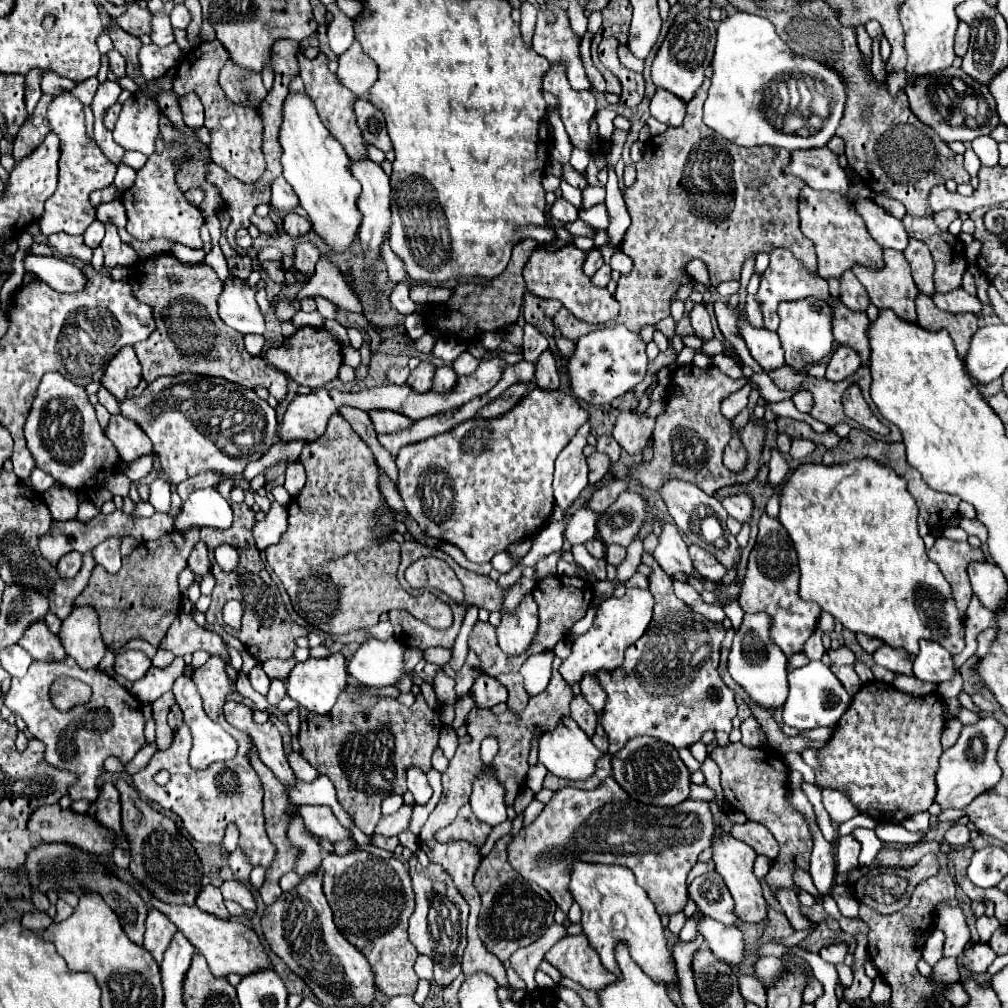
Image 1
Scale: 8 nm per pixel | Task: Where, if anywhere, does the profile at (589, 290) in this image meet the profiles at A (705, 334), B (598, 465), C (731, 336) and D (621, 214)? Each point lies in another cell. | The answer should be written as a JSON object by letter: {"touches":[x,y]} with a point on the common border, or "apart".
{"A":"apart","B":"apart","C":"apart","D":"apart"}

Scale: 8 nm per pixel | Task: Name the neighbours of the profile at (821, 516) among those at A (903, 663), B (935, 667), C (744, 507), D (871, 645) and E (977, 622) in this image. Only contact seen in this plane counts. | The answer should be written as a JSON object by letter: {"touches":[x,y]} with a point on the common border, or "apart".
{"A":{"touches":[897,648]},"B":{"touches":[936,641]},"C":"apart","D":{"touches":[871,635]},"E":{"touches":[963,635]}}

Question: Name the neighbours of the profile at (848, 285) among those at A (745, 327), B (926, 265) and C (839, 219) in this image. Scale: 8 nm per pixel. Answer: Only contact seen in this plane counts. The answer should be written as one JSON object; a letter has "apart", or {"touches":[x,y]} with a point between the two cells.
{"A":"apart","B":"apart","C":{"touches":[844,271]}}

